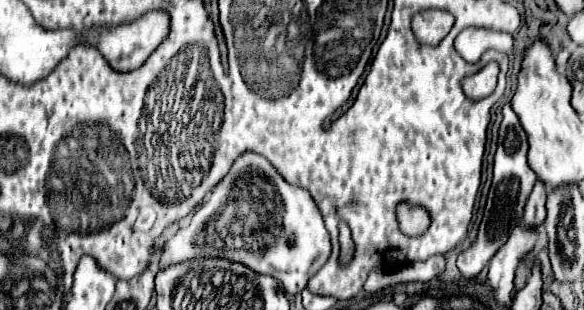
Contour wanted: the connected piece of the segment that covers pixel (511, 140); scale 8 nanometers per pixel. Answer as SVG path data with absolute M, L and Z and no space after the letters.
M504 105L502 115L504 115L504 119L502 119L502 125L500 125L498 151L496 151L496 157L494 157L494 179L492 179L492 185L490 185L484 217L482 217L476 241L464 253L460 253L458 261L456 261L456 267L460 269L464 279L478 277L480 271L492 259L492 255L506 243L512 229L520 223L522 213L524 213L524 203L528 201L528 195L532 193L532 187L536 183L536 173L532 173L532 169L526 163L526 153L528 153L526 133L520 127L520 121L518 121L516 113L512 111L510 105Z

